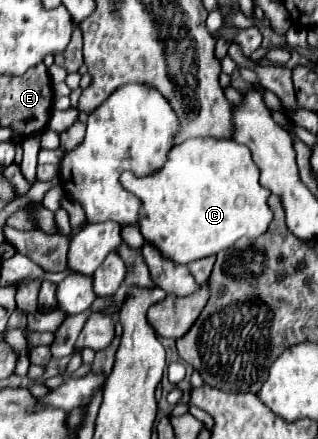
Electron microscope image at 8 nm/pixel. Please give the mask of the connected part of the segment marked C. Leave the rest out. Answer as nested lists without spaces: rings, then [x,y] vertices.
[[[185,140],[169,150],[169,160],[157,174],[137,178],[131,172],[123,172],[121,184],[141,200],[137,226],[143,240],[177,264],[219,254],[243,236],[257,238],[265,234],[273,220],[267,204],[271,192],[259,184],[259,168],[249,148],[235,140]]]

